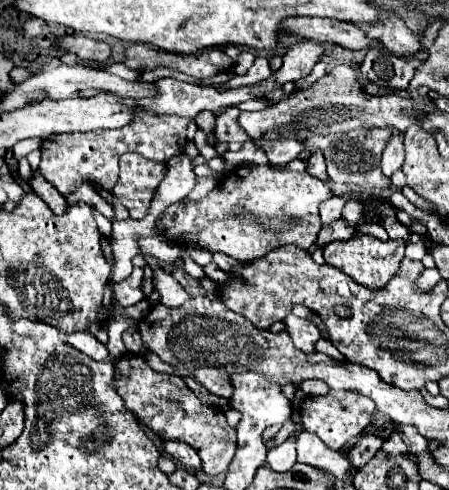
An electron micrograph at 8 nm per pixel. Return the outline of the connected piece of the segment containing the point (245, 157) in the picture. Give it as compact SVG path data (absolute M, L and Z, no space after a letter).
M245 142L239 152L225 152L223 160L227 164L227 170L235 166L245 166L245 164L267 164L265 150L259 148L255 142Z

